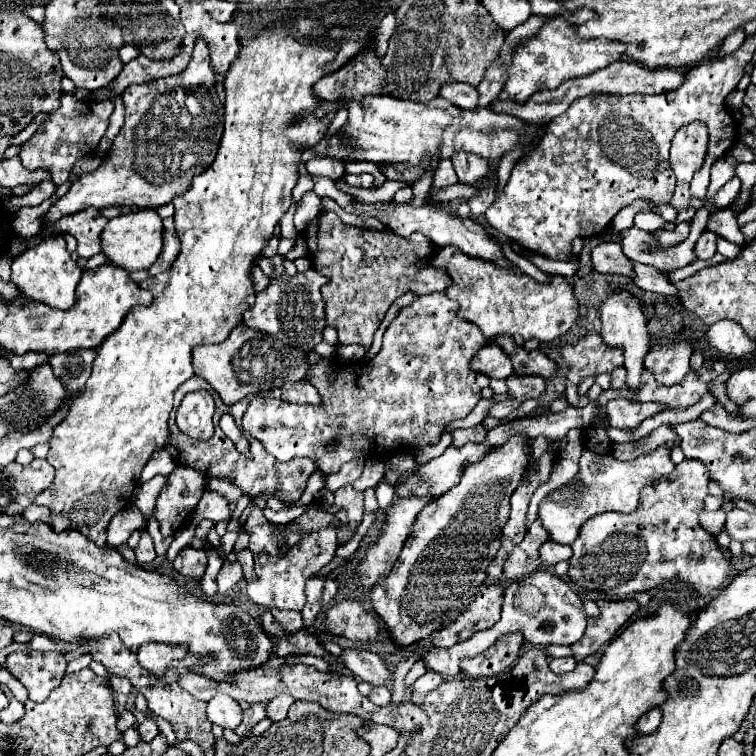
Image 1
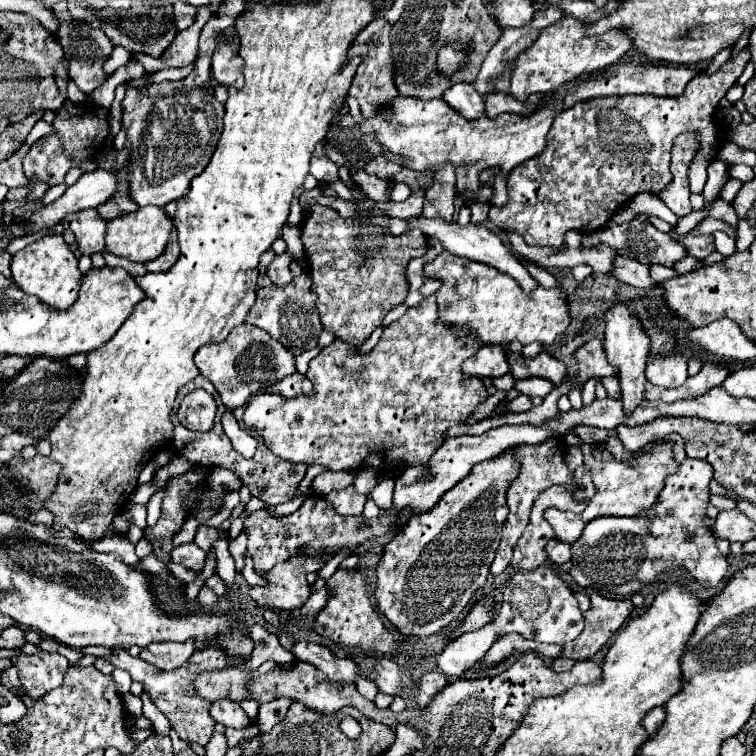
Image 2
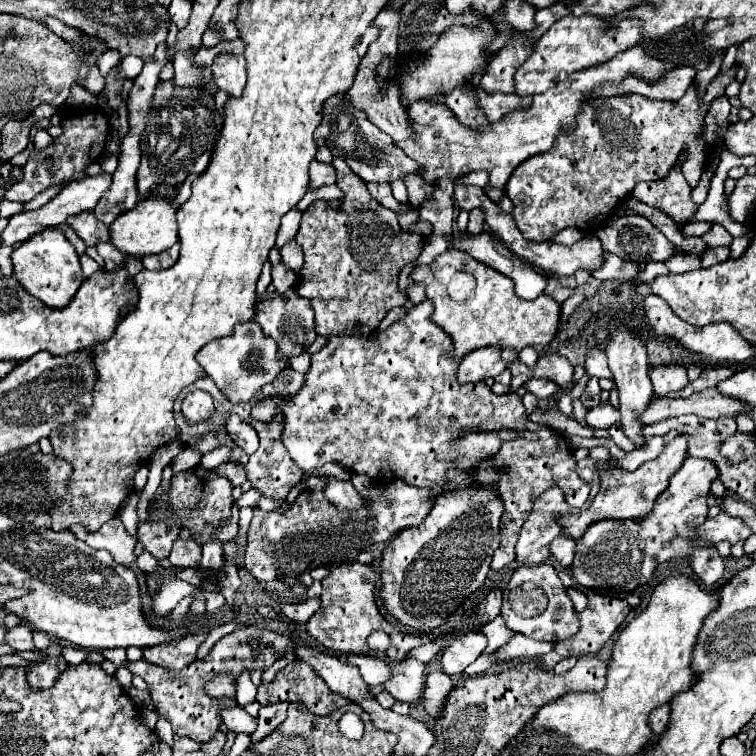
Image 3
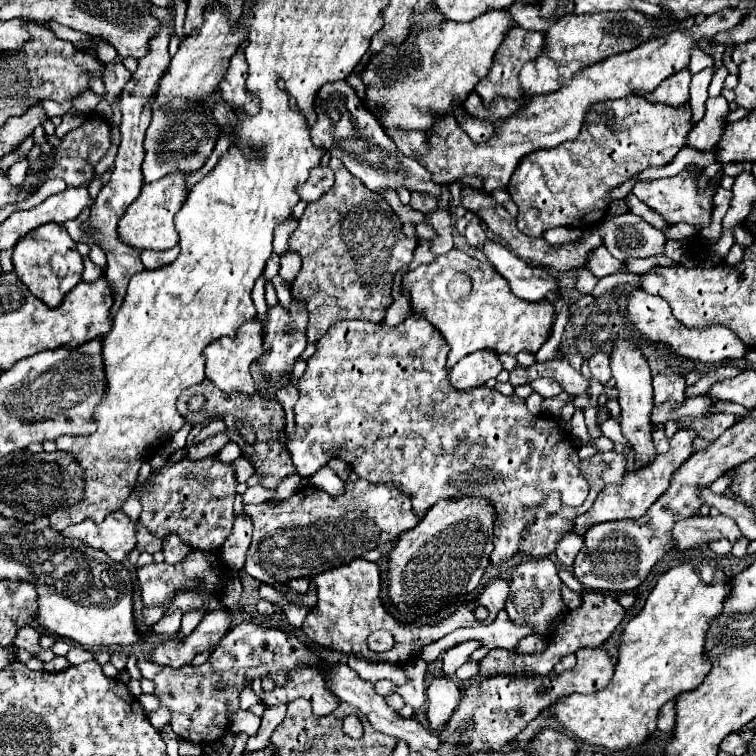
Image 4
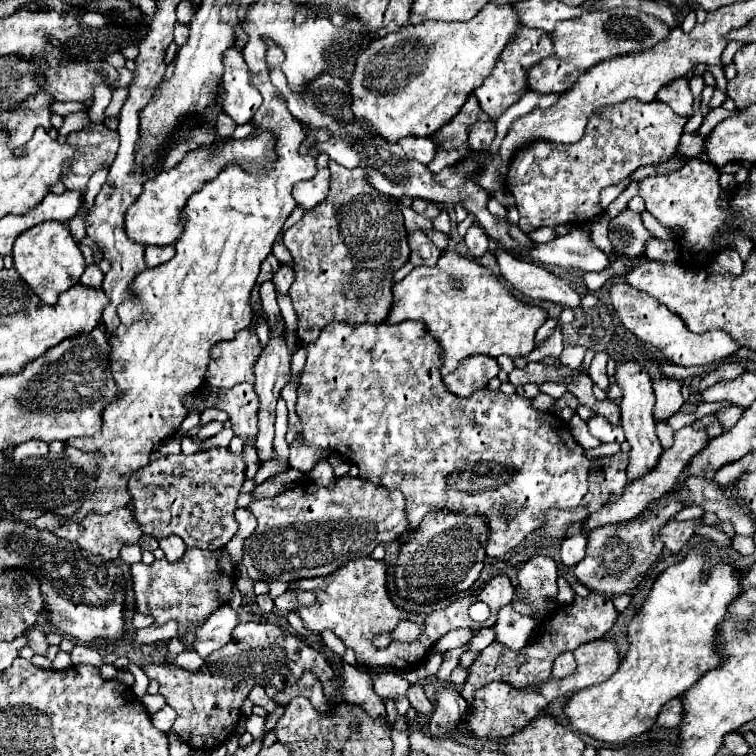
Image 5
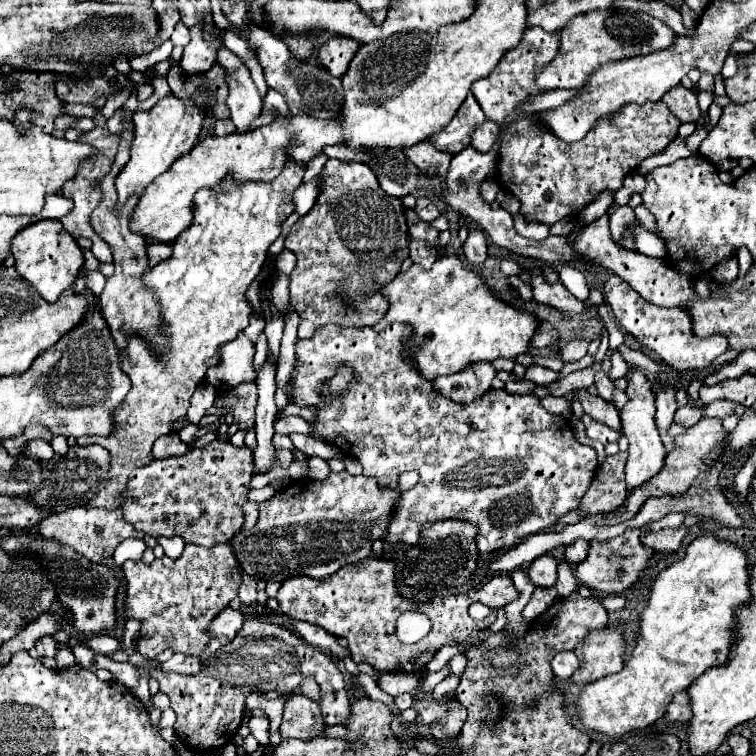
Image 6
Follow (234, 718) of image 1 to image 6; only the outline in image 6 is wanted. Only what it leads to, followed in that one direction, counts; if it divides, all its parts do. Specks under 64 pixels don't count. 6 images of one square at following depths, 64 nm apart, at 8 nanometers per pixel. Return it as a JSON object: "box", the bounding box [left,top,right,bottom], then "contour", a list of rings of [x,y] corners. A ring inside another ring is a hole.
{"box":[248,716,268,744],"contour":[[[252,716],[250,722],[248,722],[248,728],[250,728],[250,734],[260,742],[260,744],[266,744],[268,742],[268,718],[256,718]]]}

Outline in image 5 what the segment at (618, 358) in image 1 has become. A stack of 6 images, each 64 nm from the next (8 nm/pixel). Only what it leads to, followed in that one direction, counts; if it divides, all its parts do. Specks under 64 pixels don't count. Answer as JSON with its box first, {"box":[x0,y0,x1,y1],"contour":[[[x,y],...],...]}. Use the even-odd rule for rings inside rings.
{"box":[588,352,610,392],"contour":[[[596,352],[594,360],[592,360],[592,364],[590,364],[590,372],[588,372],[588,376],[592,378],[592,382],[594,382],[598,388],[602,388],[604,392],[606,392],[608,386],[610,386],[610,382],[608,382],[607,364],[608,354],[606,352]]]}

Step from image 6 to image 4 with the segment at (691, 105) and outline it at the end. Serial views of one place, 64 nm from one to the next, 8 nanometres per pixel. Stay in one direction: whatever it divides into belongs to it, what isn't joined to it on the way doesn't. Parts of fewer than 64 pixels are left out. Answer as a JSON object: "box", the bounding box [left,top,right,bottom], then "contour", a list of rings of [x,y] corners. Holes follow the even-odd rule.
{"box":[646,68,690,106],"contour":[[[686,68],[684,72],[670,76],[668,80],[664,80],[664,84],[660,84],[654,92],[650,92],[646,96],[646,100],[650,102],[662,102],[662,104],[670,104],[670,106],[682,106],[690,100],[688,94],[688,86],[690,86],[690,70]]]}

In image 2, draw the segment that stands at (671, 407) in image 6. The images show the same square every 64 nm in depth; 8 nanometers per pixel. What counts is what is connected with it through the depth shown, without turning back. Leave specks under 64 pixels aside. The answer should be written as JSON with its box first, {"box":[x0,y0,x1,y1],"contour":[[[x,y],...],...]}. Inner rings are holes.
{"box":[646,354,688,388],"contour":[[[650,354],[646,362],[646,378],[662,388],[674,388],[682,386],[688,378],[686,372],[688,358],[682,354],[670,354],[670,356],[654,356]]]}

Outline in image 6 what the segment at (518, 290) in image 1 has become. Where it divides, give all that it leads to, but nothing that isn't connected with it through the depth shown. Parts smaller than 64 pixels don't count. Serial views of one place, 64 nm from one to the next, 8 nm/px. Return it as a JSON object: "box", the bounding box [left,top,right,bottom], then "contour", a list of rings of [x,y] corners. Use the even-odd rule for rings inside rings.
{"box":[374,254,540,378],"contour":[[[456,254],[440,256],[430,270],[418,264],[406,274],[398,274],[384,294],[390,302],[386,316],[374,326],[406,322],[414,326],[414,342],[418,350],[408,356],[424,378],[456,374],[472,362],[492,362],[496,358],[516,358],[530,348],[530,338],[540,320],[536,314],[518,310],[504,302],[484,280],[482,272],[466,266]]]}

